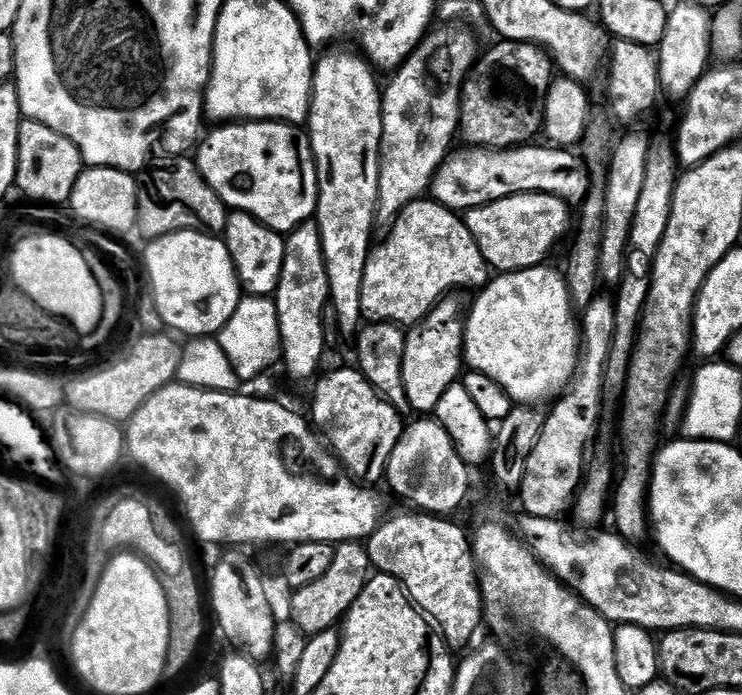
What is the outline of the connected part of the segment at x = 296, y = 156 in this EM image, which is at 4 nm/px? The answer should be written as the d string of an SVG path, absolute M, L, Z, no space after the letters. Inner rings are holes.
M228 122L223 126L216 126L212 133L205 135L199 141L198 147L194 152L194 161L201 175L204 176L207 182L214 190L215 195L219 196L222 203L227 205L229 209L237 212L245 212L250 214L254 219L262 221L278 233L289 234L300 224L311 221L316 214L316 203L320 197L318 190L318 174L316 173L316 159L312 153L312 141L308 139L307 135L299 127L285 124L283 122Z

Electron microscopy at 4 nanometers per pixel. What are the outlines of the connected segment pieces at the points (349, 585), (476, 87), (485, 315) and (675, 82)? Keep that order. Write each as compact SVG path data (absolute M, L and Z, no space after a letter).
M360 542L335 545L333 561L326 574L309 585L295 589L292 595L290 620L305 637L311 638L323 632L333 631L347 617L348 612L358 602L362 590L368 585L372 563L367 547Z
M517 40L496 43L500 44L479 57L464 81L459 131L464 132L469 145L478 148L518 148L541 135L546 94L554 79L554 61L539 44L520 44Z
M548 267L505 272L489 279L477 295L481 296L470 304L466 316L464 360L467 367L496 382L516 406L541 406L547 400L555 401L571 384L576 375L576 365L580 362L582 332L578 327L572 295L568 292L568 281L561 273L559 276Z
M680 4L669 11L666 34L658 45L659 91L680 101L691 94L710 66L708 60L710 61L712 50L712 16L709 9L696 4Z

